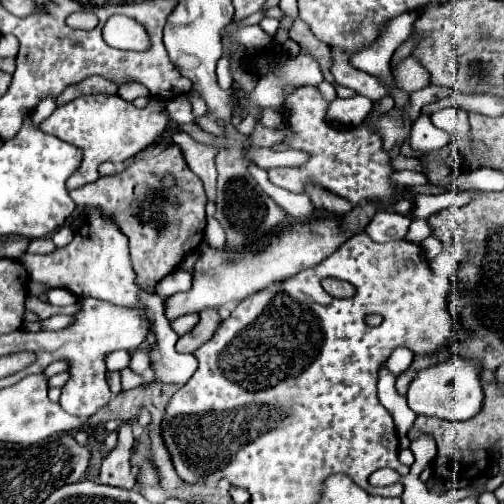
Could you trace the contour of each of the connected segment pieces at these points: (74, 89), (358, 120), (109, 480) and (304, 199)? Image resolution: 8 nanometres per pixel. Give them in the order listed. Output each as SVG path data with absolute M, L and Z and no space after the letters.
M90 76L86 80L82 80L82 84L74 84L70 88L66 88L66 92L62 92L60 98L56 98L56 106L64 106L80 96L88 96L88 94L116 94L118 86L114 86L110 80L102 78L102 76Z
M354 96L350 100L336 98L328 112L326 112L326 122L334 126L350 126L356 128L356 124L362 124L368 112L372 110L372 102L366 100L364 96Z
M122 422L118 428L118 446L102 460L102 468L100 468L100 476L98 482L108 484L108 486L118 486L118 488L134 488L136 478L130 470L130 448L134 442L132 436L132 424L130 422Z
M256 164L250 166L250 174L254 176L254 180L260 184L260 188L264 192L268 192L274 202L286 212L290 214L294 220L302 220L302 218L310 218L312 212L314 212L314 206L310 204L310 198L306 194L294 194L294 192L288 192L284 188L278 188L274 186L270 180L268 180L268 172L258 168Z

